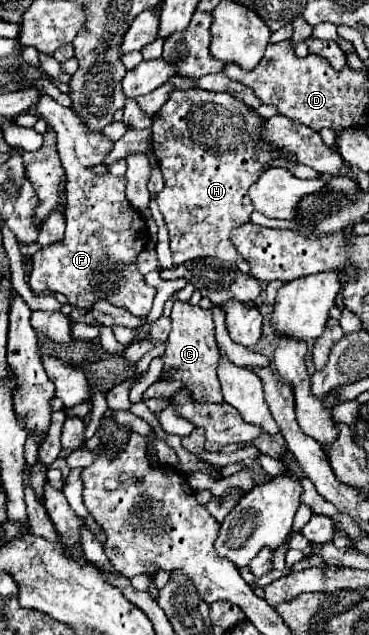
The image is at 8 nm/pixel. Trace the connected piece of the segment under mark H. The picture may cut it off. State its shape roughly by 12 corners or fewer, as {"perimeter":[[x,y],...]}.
{"perimeter":[[171,93],[153,117],[175,265],[217,257],[255,211],[265,119],[229,93]]}

